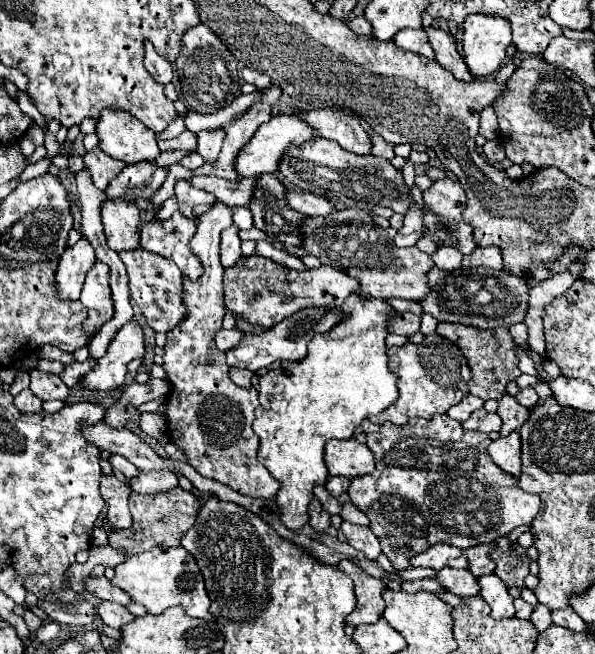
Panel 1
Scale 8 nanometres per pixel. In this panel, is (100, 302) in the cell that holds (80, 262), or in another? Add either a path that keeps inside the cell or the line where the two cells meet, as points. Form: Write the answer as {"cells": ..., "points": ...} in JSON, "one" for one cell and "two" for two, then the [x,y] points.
{"cells":"two","points":[[79,299],[81,290],[83,289],[85,278],[87,277],[87,272],[89,272],[89,270],[98,261]]}

